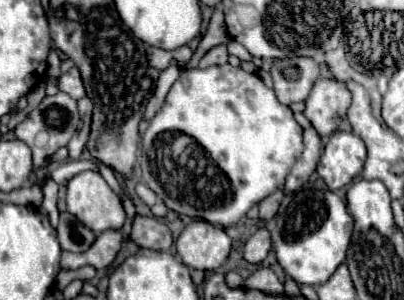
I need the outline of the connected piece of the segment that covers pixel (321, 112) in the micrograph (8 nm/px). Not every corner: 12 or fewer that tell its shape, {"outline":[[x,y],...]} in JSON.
{"outline":[[321,77],[305,105],[305,117],[329,137],[347,115],[345,81]]}

